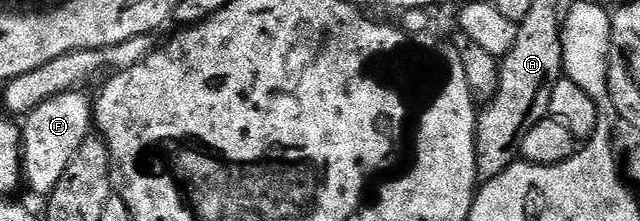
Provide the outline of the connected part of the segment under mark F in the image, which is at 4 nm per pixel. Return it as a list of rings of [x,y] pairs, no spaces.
[[[73,89],[50,97],[50,101],[42,101],[29,111],[22,123],[23,134],[23,182],[36,195],[47,197],[62,181],[62,173],[66,173],[66,165],[78,153],[82,141],[90,138],[94,127],[94,103],[83,95],[83,90]]]

